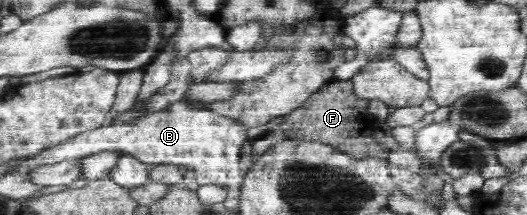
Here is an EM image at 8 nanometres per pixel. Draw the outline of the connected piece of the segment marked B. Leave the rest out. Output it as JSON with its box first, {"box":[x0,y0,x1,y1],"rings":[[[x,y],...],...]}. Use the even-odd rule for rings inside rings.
{"box":[22,101,248,197],"rings":[[[184,101],[169,105],[163,111],[157,111],[147,117],[128,124],[109,124],[89,130],[41,152],[26,163],[22,173],[33,170],[35,165],[53,163],[53,161],[77,160],[87,154],[102,151],[130,153],[144,164],[171,164],[185,166],[193,171],[199,186],[204,184],[223,184],[230,188],[230,197],[239,197],[241,175],[239,160],[242,144],[248,141],[246,129],[239,127],[233,120],[227,120],[215,113],[187,109]]]}

